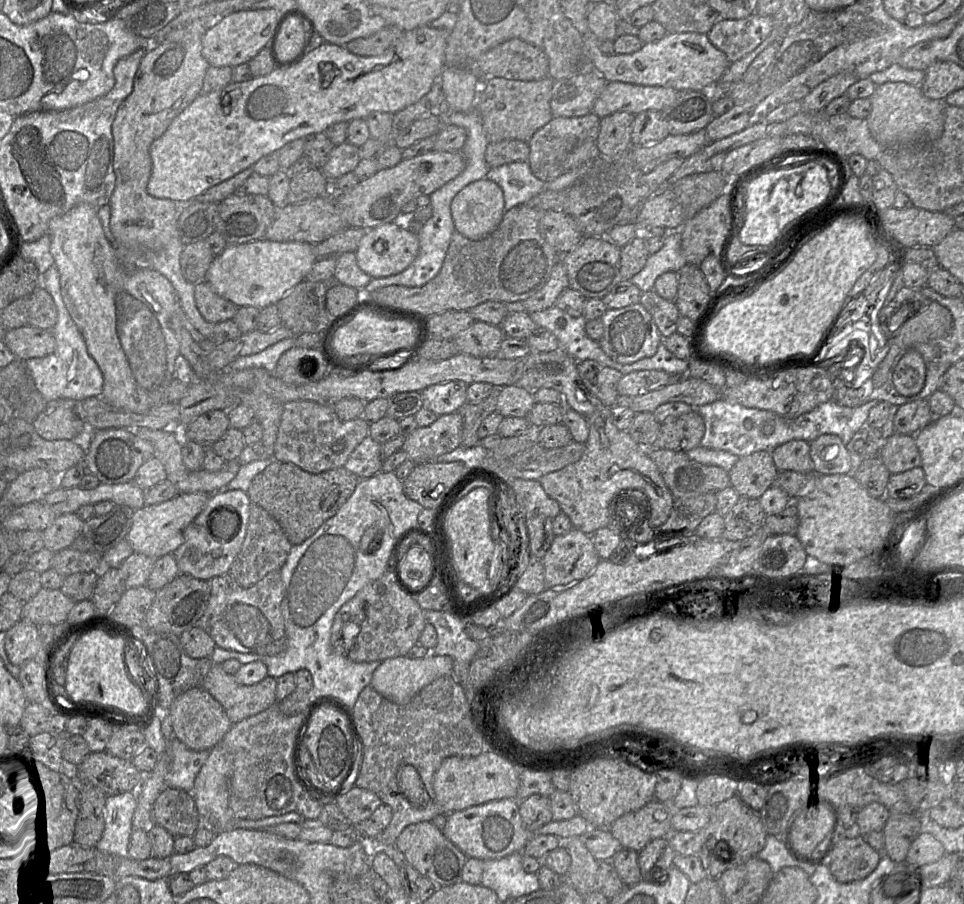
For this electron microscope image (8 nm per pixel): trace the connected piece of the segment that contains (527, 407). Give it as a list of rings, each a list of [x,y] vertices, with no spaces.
[[[518,384],[497,389],[496,411],[503,417],[526,417],[534,406],[533,391]]]

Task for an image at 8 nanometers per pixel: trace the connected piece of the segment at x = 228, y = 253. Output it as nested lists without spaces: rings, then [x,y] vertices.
[[[260,239],[239,245],[228,245],[220,255],[214,257],[204,281],[219,296],[231,301],[237,307],[253,306],[262,309],[268,305],[277,304],[298,283],[306,279],[316,260],[313,244]]]

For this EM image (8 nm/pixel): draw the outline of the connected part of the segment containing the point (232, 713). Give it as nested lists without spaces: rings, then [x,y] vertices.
[[[213,663],[201,686],[217,700],[234,724],[265,711],[277,703],[277,679],[267,676],[253,685],[240,684],[226,673],[221,664]]]

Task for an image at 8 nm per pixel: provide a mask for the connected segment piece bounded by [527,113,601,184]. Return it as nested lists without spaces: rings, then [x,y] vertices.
[[[593,113],[582,117],[553,117],[550,122],[534,133],[530,141],[528,164],[533,175],[547,184],[565,173],[564,164],[570,153],[584,141],[596,142],[600,118]]]

